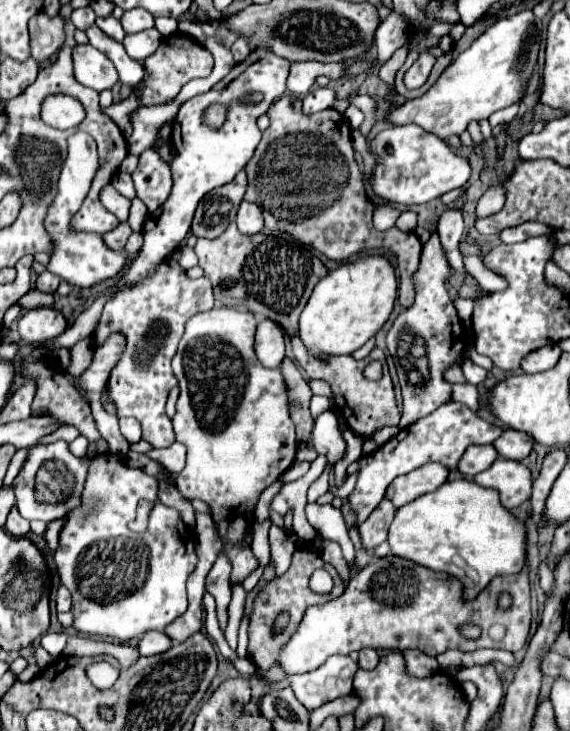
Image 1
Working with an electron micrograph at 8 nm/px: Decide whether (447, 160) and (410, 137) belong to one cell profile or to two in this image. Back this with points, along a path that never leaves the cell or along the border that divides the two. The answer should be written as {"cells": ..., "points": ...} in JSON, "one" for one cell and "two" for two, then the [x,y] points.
{"cells":"one","points":[[429,146]]}

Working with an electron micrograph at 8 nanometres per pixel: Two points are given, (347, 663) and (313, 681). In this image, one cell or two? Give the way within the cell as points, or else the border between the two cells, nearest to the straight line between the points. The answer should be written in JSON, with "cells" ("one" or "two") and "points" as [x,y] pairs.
{"cells":"one","points":[[334,667]]}

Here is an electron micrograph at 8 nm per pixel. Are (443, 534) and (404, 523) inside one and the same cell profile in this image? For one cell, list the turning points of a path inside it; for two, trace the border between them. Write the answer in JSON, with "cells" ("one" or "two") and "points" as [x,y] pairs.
{"cells":"one","points":[[423,536]]}

